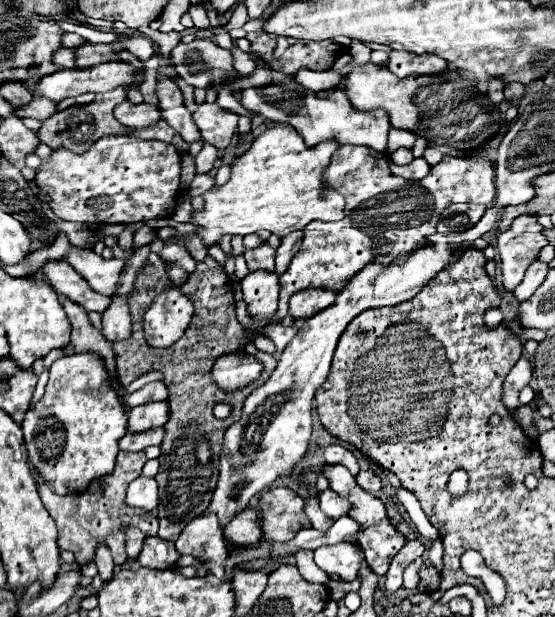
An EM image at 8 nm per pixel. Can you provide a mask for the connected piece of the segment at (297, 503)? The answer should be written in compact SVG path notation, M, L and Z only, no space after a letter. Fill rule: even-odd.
M270 488L258 502L264 536L268 542L288 542L304 526L310 526L304 514L304 500L290 488Z

